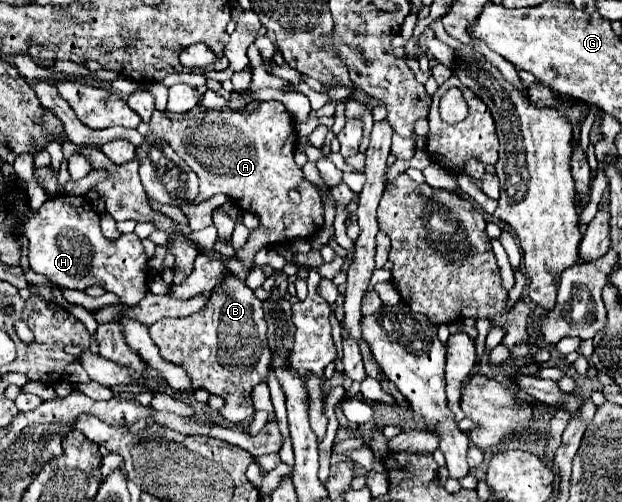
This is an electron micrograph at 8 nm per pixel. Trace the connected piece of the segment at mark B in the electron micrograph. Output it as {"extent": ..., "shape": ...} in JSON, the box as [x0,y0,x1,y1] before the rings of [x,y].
{"extent":[149,277,271,423],"shape":[[[231,277],[227,283],[215,287],[213,297],[201,311],[183,319],[161,319],[149,327],[149,333],[167,361],[187,369],[195,389],[207,389],[225,399],[225,405],[219,409],[225,423],[251,423],[255,413],[251,389],[257,383],[267,381],[271,351],[265,337],[267,321],[263,305],[241,279]]]}

